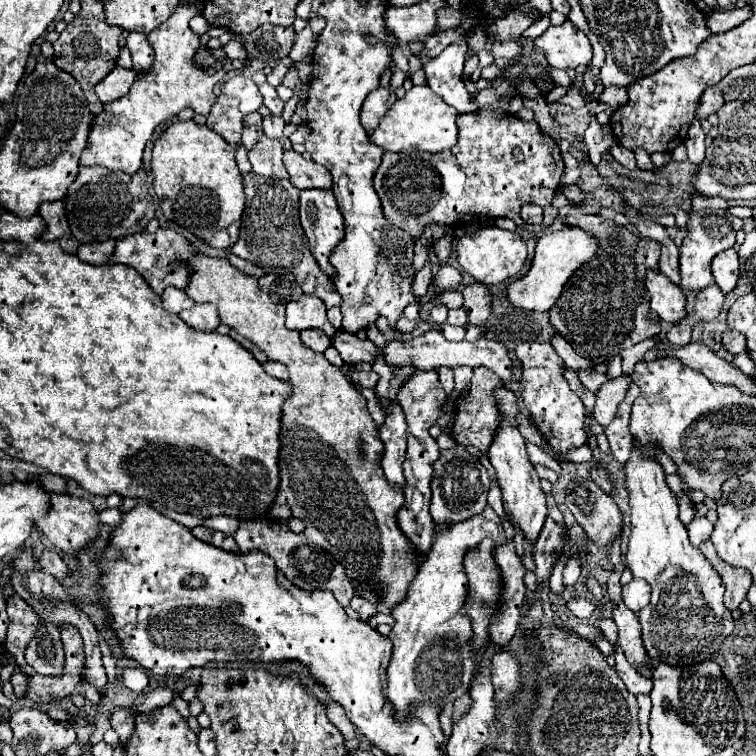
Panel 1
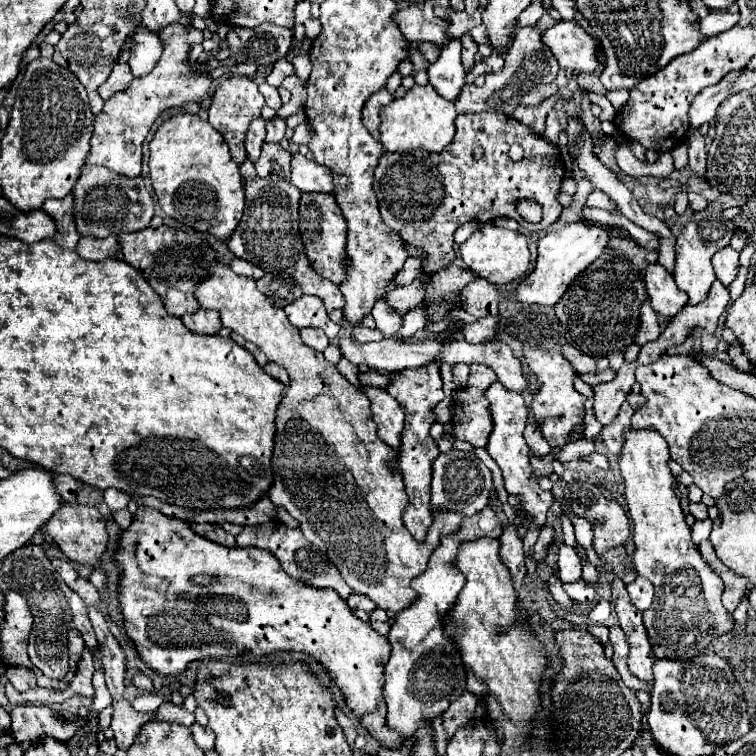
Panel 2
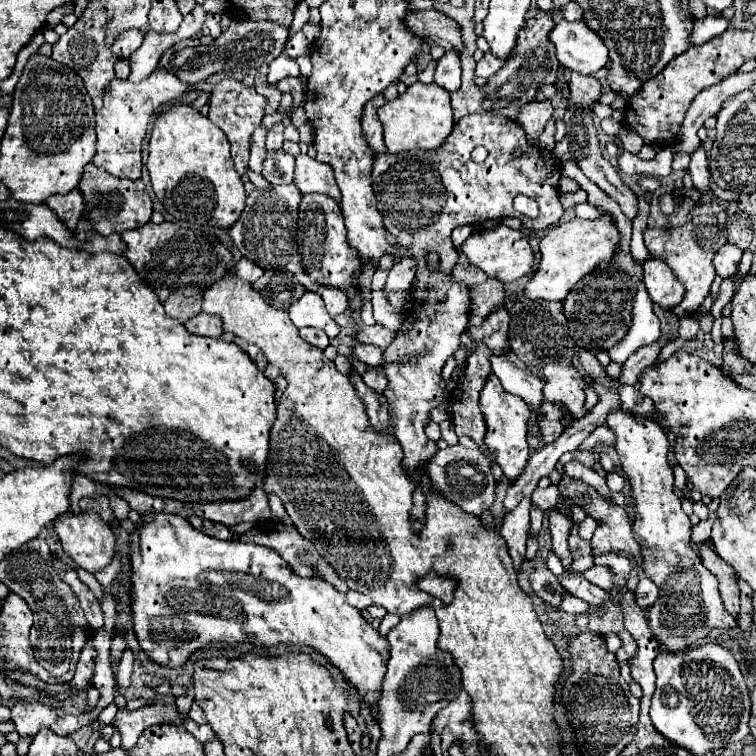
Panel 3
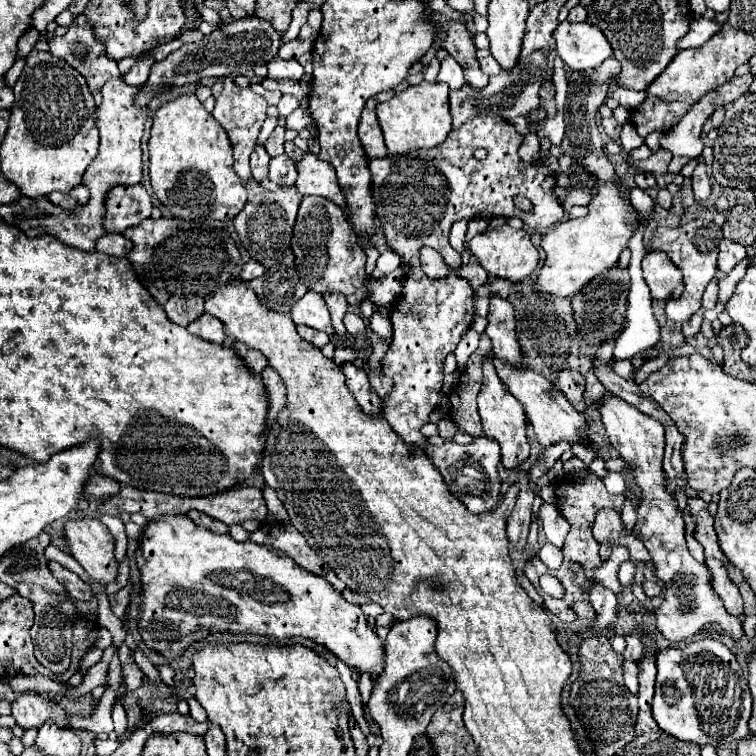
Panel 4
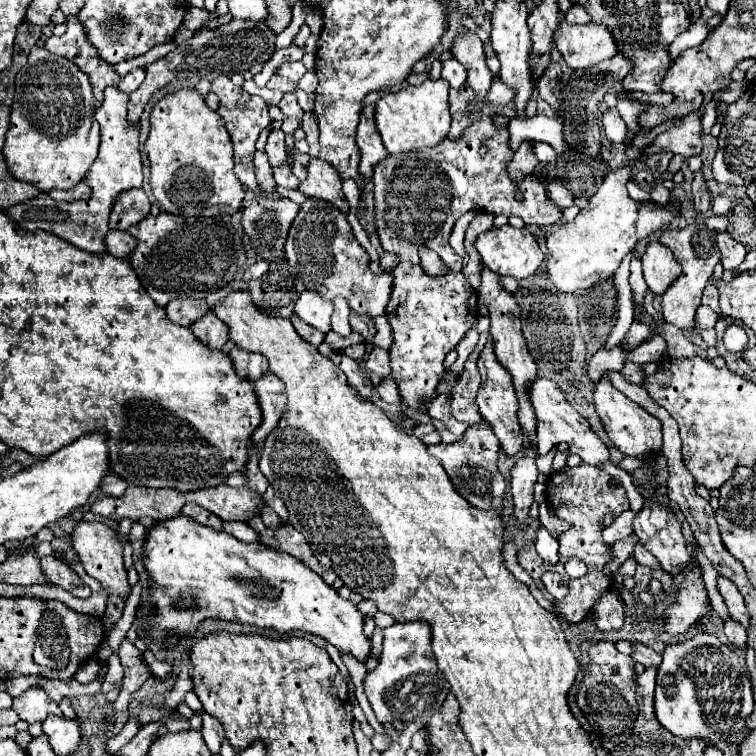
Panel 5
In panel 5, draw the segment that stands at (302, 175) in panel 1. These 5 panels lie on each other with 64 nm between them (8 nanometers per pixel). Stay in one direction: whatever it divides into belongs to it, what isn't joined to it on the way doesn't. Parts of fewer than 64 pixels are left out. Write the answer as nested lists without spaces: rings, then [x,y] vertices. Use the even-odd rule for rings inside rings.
[[[310,158],[306,166],[306,180],[300,182],[298,190],[304,192],[310,198],[320,198],[326,202],[332,202],[340,208],[340,212],[348,214],[348,200],[342,192],[342,180],[336,172],[332,172],[332,166],[320,158]]]

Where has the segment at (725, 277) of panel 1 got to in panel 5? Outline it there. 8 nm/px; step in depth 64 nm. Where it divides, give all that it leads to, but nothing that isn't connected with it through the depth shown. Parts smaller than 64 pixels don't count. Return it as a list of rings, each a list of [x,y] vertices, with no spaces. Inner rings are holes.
[[[718,232],[716,242],[718,242],[718,248],[722,252],[720,262],[722,262],[724,270],[736,270],[744,262],[744,258],[746,258],[744,244],[740,244],[734,238],[730,238],[728,232]]]

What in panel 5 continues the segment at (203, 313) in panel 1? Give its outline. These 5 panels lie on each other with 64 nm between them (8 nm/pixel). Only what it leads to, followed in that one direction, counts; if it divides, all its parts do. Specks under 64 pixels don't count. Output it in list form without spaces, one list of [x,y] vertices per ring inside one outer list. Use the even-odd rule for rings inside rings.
[[[208,312],[208,314],[204,314],[204,318],[196,320],[190,326],[190,330],[208,348],[222,348],[228,342],[228,326],[222,320],[218,320],[212,312]]]

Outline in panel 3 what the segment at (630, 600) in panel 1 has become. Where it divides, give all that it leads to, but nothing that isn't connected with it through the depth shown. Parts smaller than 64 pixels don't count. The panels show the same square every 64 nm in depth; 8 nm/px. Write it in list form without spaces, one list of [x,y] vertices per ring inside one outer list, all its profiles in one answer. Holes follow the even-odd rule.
[[[642,576],[640,582],[638,582],[638,586],[634,588],[634,598],[636,598],[636,604],[640,608],[650,608],[656,602],[656,598],[658,598],[656,584],[650,578]]]

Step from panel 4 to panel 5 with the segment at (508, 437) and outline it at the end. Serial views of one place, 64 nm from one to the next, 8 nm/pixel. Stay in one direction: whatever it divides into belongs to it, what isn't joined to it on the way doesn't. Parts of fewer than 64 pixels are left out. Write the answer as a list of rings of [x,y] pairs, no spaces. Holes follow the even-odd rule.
[[[488,342],[488,346],[484,348],[484,352],[480,354],[478,370],[480,370],[480,374],[482,374],[482,386],[480,386],[480,390],[478,390],[480,416],[490,424],[492,432],[494,432],[496,438],[500,440],[500,448],[504,450],[504,454],[516,456],[516,454],[520,454],[520,452],[524,450],[524,436],[522,436],[522,428],[520,428],[520,422],[518,422],[518,400],[516,400],[512,376],[510,376],[510,374],[506,372],[506,368],[502,368],[502,364],[496,360],[496,354],[494,354],[490,342]]]

